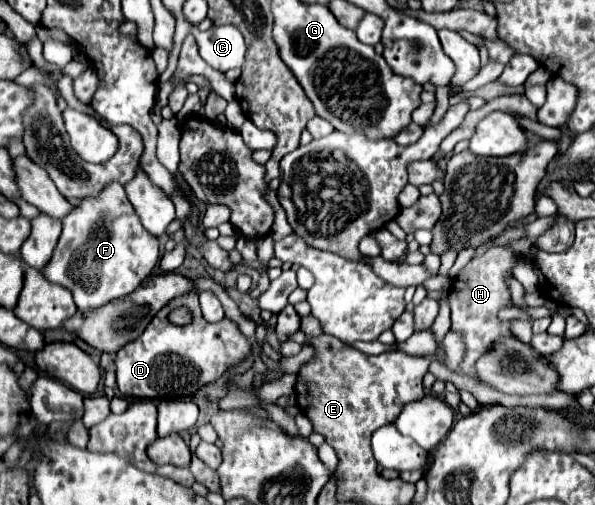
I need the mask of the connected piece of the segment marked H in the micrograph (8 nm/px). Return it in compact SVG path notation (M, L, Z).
M489 246L481 256L475 256L461 274L453 280L451 288L451 328L463 330L467 356L461 364L461 372L473 374L473 362L503 334L511 334L509 322L501 322L497 312L505 306L511 306L511 294L503 280L505 274L511 274L511 266L515 264L515 254L501 246Z

